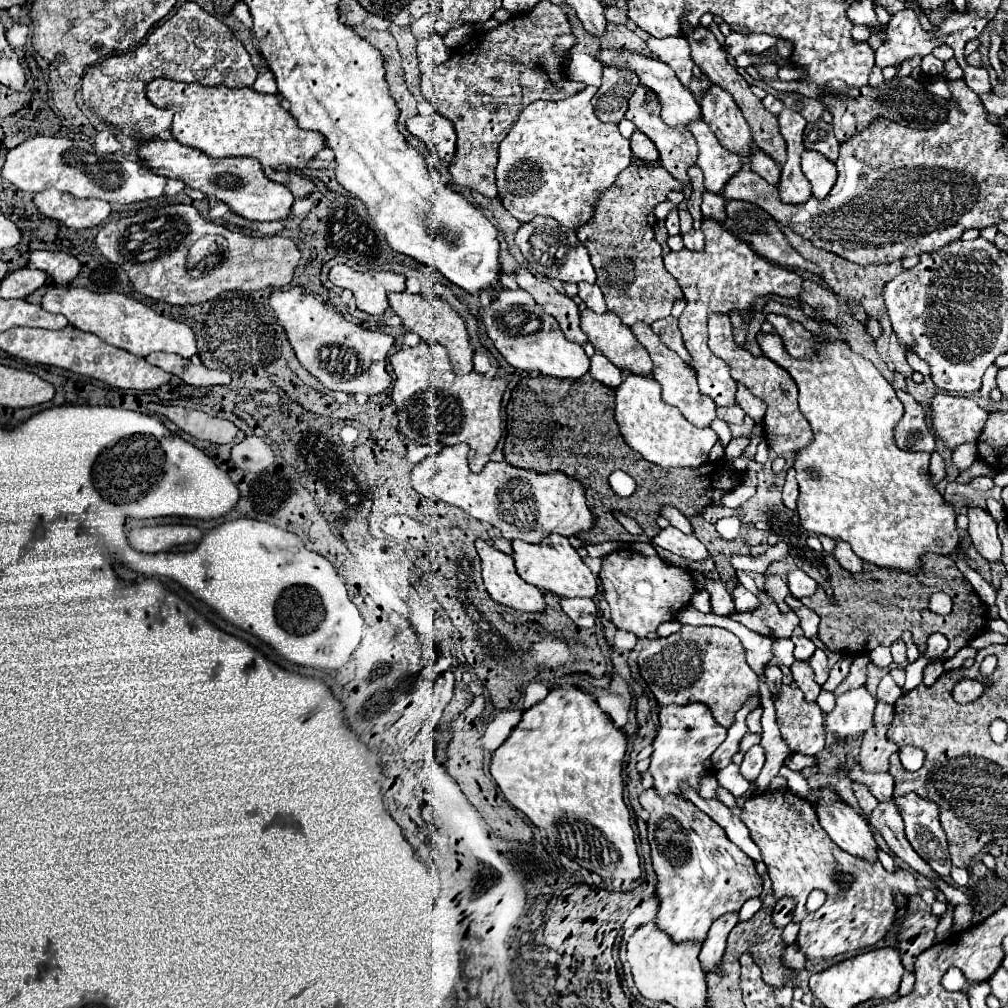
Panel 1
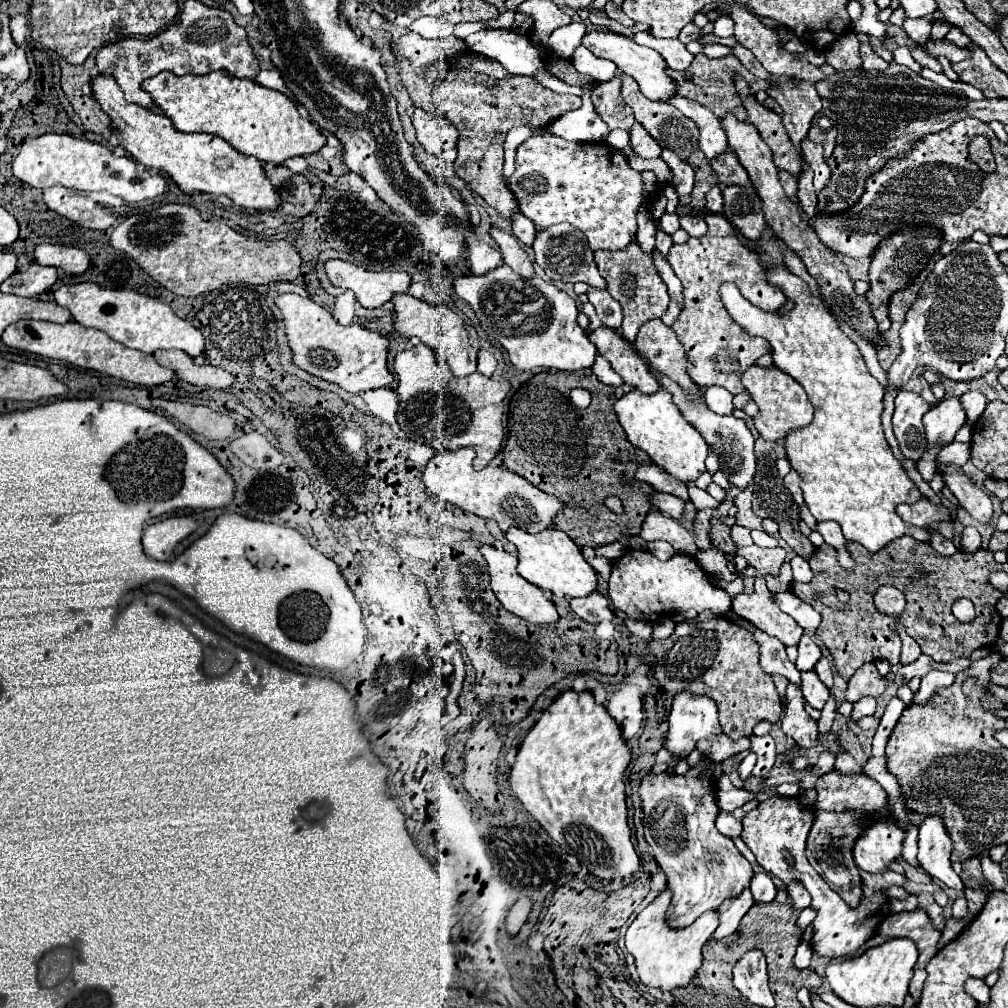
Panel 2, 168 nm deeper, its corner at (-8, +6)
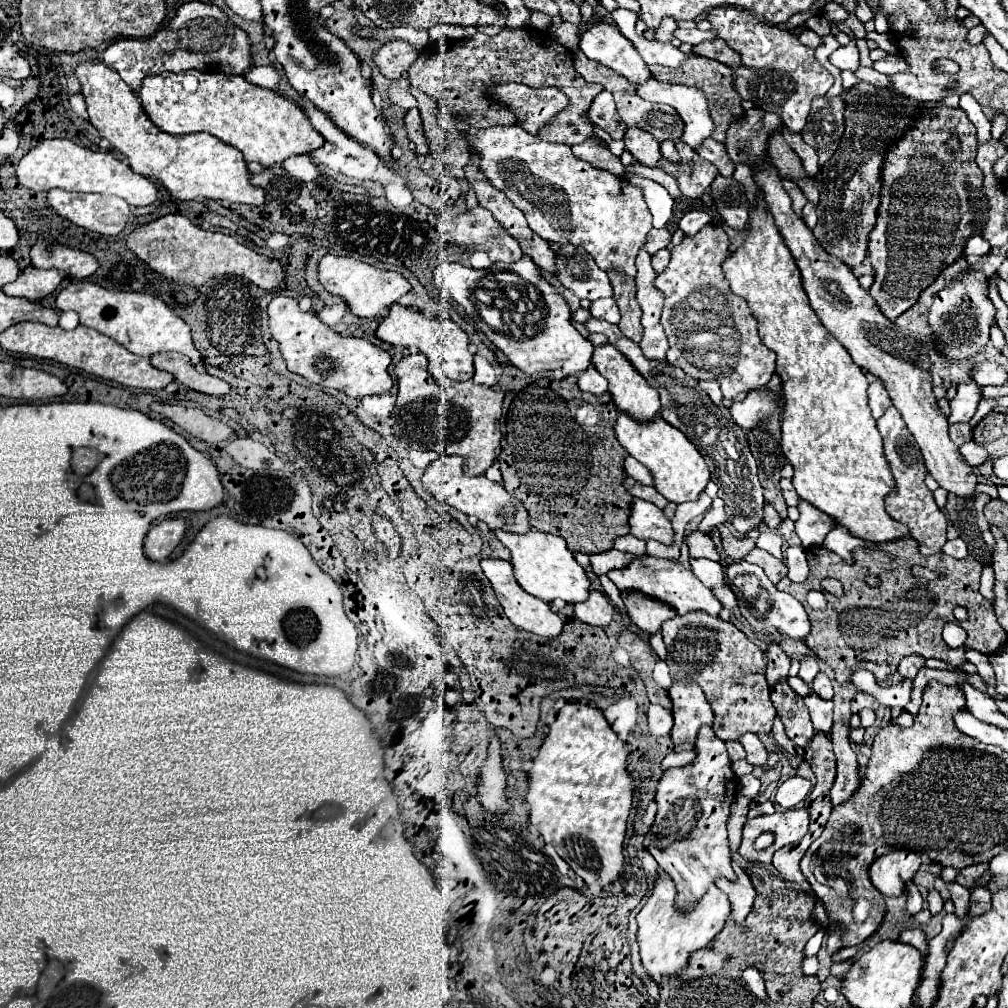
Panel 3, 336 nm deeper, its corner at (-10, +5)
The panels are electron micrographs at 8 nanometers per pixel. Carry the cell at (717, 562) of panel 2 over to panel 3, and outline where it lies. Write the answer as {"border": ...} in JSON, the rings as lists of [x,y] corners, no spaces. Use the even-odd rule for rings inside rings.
{"border":[[[691,532],[685,540],[685,544],[689,546],[689,556],[703,556],[703,558],[709,558],[709,560],[719,560],[719,552],[715,548],[715,544],[711,542],[711,538],[703,532]]]}

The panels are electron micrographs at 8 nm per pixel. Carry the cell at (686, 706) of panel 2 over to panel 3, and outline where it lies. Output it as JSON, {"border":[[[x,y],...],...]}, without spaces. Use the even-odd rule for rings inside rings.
{"border":[[[673,682],[667,692],[673,714],[673,730],[671,730],[673,742],[675,744],[695,742],[697,730],[713,722],[711,706],[705,700],[703,690],[693,682],[691,684]]]}

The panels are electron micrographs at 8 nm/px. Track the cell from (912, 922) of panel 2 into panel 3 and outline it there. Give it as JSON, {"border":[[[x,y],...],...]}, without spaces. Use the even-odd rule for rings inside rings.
{"border":[[[907,928],[907,930],[903,930],[899,934],[899,942],[907,942],[907,944],[919,948],[923,956],[927,954],[927,940],[925,940],[923,930],[919,930],[919,928]]]}

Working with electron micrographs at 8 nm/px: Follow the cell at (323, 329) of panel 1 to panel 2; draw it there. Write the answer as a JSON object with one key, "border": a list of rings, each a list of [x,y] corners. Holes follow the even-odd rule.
{"border":[[[283,293],[275,297],[275,303],[283,313],[289,347],[293,349],[293,363],[297,367],[315,377],[339,385],[347,393],[361,393],[391,385],[393,375],[389,373],[387,367],[387,349],[389,349],[387,335],[369,331],[355,323],[343,327],[327,307],[315,303],[311,297],[301,297],[297,293]]]}

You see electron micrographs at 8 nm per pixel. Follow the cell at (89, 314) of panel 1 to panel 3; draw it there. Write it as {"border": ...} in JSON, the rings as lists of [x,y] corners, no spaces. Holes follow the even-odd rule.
{"border":[[[75,282],[63,288],[57,296],[59,310],[73,310],[79,314],[83,326],[113,338],[137,356],[153,356],[157,352],[179,352],[189,356],[191,364],[201,362],[201,354],[193,346],[189,326],[159,298],[143,292],[111,292],[93,282]]]}

